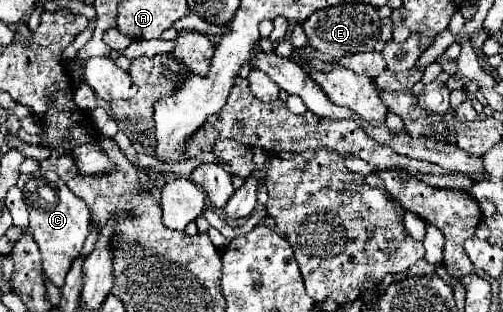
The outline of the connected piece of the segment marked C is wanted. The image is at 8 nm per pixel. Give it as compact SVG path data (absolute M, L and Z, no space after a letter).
M47 173L43 181L37 185L27 185L27 175L21 175L17 181L17 187L23 191L25 203L29 207L29 233L33 235L41 259L43 259L43 273L61 287L65 281L65 275L71 267L71 261L81 253L83 241L89 235L91 227L91 213L83 199L73 195L65 181L57 177L55 173Z

